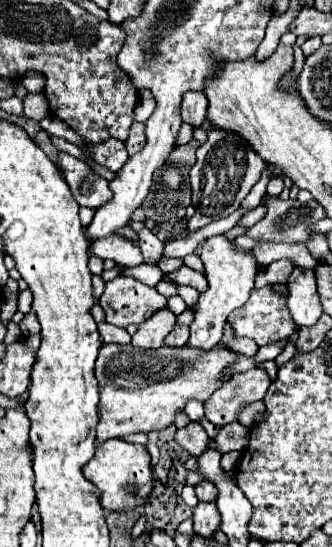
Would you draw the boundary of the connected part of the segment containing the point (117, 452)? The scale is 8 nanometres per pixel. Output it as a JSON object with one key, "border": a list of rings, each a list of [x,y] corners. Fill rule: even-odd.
{"border":[[[110,439],[96,447],[96,455],[84,465],[84,477],[92,481],[100,491],[100,505],[106,511],[126,513],[138,505],[144,505],[154,489],[154,475],[150,467],[150,453],[144,445],[126,443],[124,439]]]}

